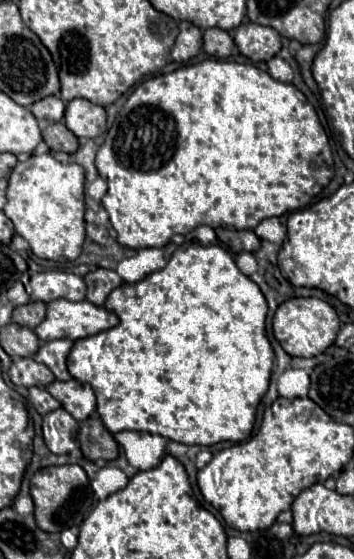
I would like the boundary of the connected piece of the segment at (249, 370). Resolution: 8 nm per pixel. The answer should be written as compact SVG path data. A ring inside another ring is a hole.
M194 241L180 245L170 261L166 263L164 269L158 269L144 277L138 283L122 283L118 289L110 293L104 305L108 311L116 313L120 323L112 329L106 329L102 333L78 339L68 355L68 371L70 375L80 381L88 383L98 399L98 413L102 417L102 423L110 433L120 433L120 431L146 431L154 435L162 435L166 439L184 443L184 445L214 445L220 441L244 441L250 437L254 421L256 421L256 407L262 401L262 397L268 391L268 381L272 373L272 363L274 363L274 351L266 335L266 313L268 313L268 303L258 285L246 277L234 263L232 255L220 247L220 245L198 245Z

